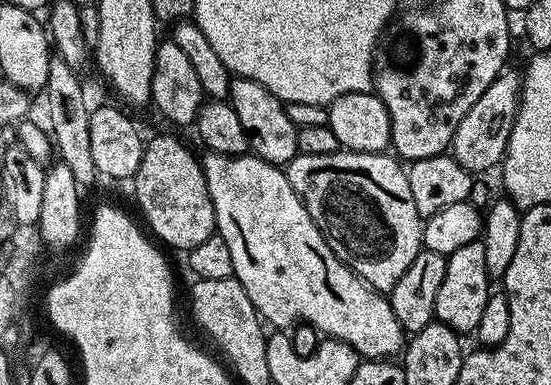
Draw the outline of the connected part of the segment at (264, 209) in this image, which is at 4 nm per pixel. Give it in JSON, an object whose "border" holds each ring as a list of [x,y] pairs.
{"border":[[[208,152],[203,155],[202,165],[204,167],[204,175],[206,176],[206,188],[210,192],[210,200],[214,204],[216,233],[220,234],[222,240],[226,240],[226,244],[230,247],[230,256],[234,260],[235,278],[240,281],[242,288],[246,288],[246,296],[250,296],[250,304],[254,304],[256,313],[260,315],[261,319],[269,327],[272,325],[272,328],[288,328],[284,326],[292,326],[295,322],[309,322],[314,329],[321,330],[324,336],[327,336],[329,339],[337,342],[349,342],[356,349],[357,354],[368,360],[388,360],[401,353],[402,347],[406,342],[406,334],[405,331],[401,330],[387,297],[381,291],[373,290],[371,286],[367,286],[346,263],[338,260],[338,256],[334,256],[330,244],[324,238],[324,233],[316,227],[310,212],[306,212],[304,202],[294,192],[294,188],[290,188],[288,175],[281,167],[272,166],[266,160],[255,157],[248,152],[241,154],[240,157]]]}

